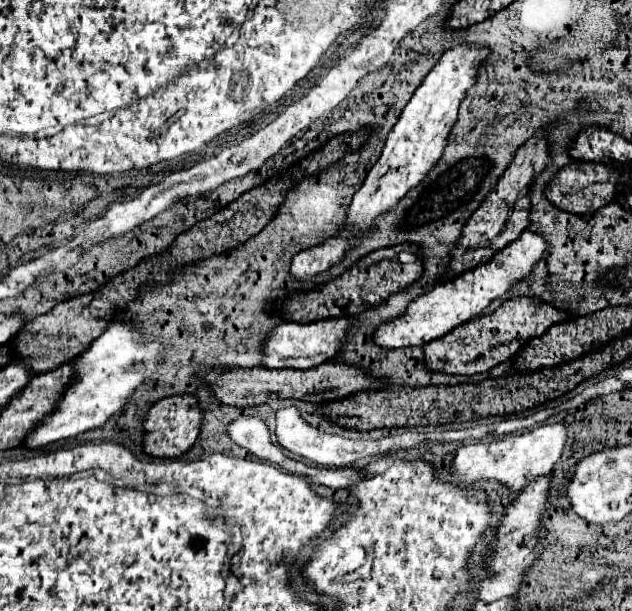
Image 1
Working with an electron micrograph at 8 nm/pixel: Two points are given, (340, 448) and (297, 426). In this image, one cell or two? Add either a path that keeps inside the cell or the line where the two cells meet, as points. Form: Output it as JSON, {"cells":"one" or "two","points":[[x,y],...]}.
{"cells":"one","points":[[309,450]]}

